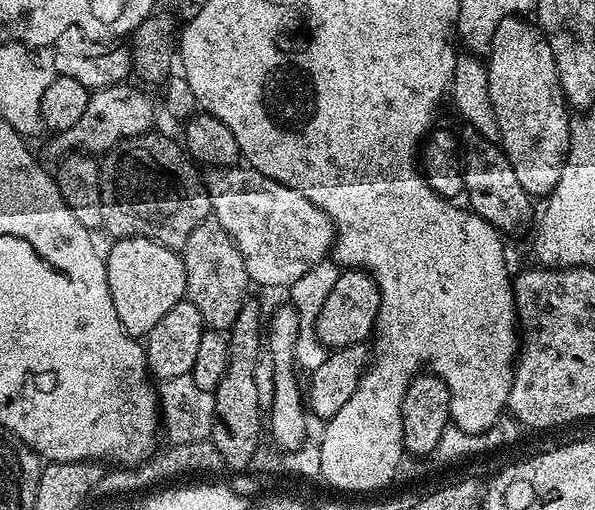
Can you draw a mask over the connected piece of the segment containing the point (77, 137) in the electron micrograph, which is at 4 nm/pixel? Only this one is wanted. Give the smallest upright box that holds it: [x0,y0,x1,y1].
[55,85,155,153]

